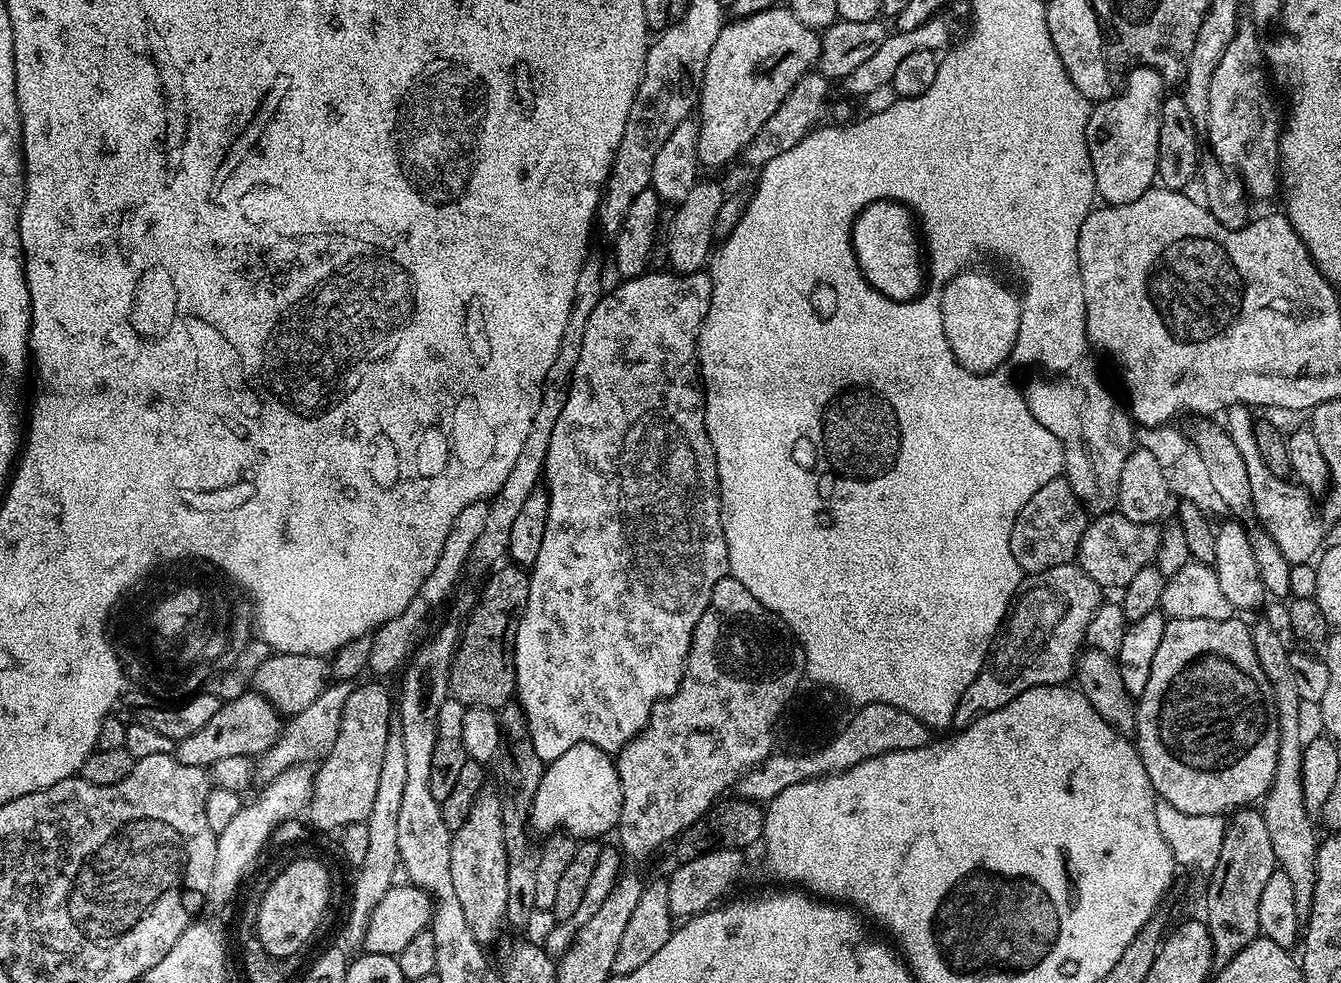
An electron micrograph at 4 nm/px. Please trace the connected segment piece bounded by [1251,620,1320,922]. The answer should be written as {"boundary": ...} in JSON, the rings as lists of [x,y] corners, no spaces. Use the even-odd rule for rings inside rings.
{"boundary":[[[1260,620],[1251,625],[1254,654],[1258,654],[1258,662],[1262,662],[1262,670],[1266,670],[1266,678],[1272,687],[1276,699],[1278,714],[1278,762],[1274,766],[1274,778],[1270,790],[1264,795],[1262,811],[1266,822],[1266,831],[1270,834],[1270,846],[1274,846],[1274,858],[1279,871],[1290,878],[1294,889],[1294,910],[1298,910],[1298,918],[1307,921],[1310,906],[1314,898],[1314,882],[1316,881],[1316,859],[1320,849],[1320,840],[1316,836],[1313,817],[1308,815],[1306,802],[1302,802],[1302,754],[1306,743],[1306,735],[1300,729],[1300,708],[1302,701],[1298,689],[1294,687],[1294,674],[1290,674],[1289,645],[1284,645],[1276,628],[1266,621]]]}

